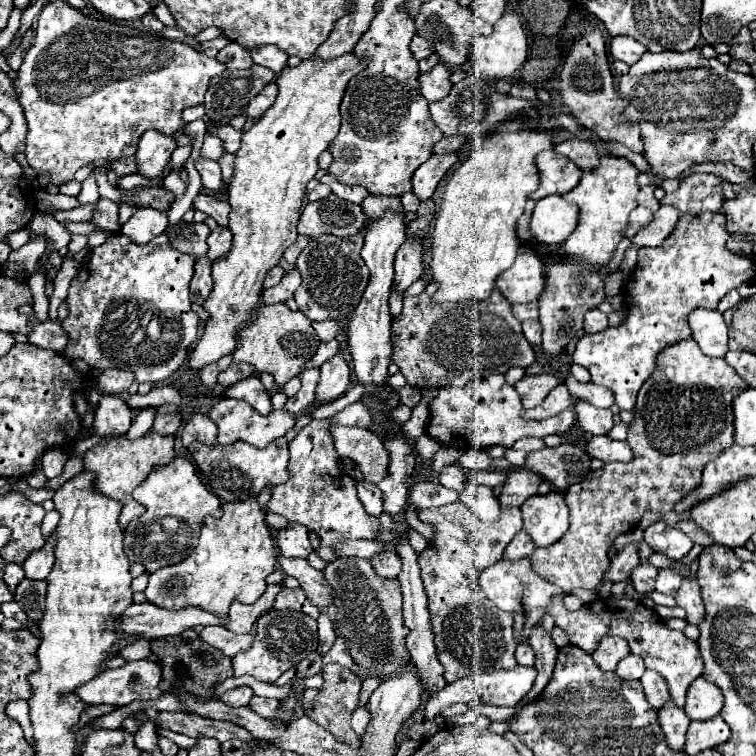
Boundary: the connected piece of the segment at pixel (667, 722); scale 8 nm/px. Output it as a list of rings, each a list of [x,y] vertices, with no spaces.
[[[669,700],[669,704],[665,704],[665,708],[661,708],[659,724],[661,724],[665,740],[673,752],[681,752],[681,748],[685,744],[685,734],[687,734],[689,722],[691,720],[685,716],[685,710],[677,708],[671,700]]]

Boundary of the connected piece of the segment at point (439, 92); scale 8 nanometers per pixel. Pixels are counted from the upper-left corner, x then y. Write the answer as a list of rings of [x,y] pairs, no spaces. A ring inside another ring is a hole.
[[[437,64],[433,70],[425,72],[419,76],[419,84],[421,84],[421,96],[425,96],[425,100],[429,102],[437,102],[443,100],[449,90],[451,90],[451,82],[449,82],[449,68],[445,68],[445,64]]]

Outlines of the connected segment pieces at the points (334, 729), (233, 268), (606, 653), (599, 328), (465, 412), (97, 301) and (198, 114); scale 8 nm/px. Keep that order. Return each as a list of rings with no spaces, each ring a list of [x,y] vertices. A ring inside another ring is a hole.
[[[325,664],[321,668],[321,676],[323,676],[323,686],[321,686],[321,690],[315,698],[315,704],[307,712],[307,716],[315,724],[325,728],[329,734],[333,734],[333,738],[337,738],[339,742],[345,742],[345,744],[351,744],[353,748],[359,748],[361,738],[351,728],[351,714],[353,714],[353,710],[357,708],[357,702],[359,702],[361,680],[355,674],[351,674],[351,670],[347,670],[339,664]]]
[[[343,54],[333,60],[309,58],[297,66],[287,66],[275,80],[279,94],[275,104],[243,134],[241,148],[235,154],[235,168],[229,182],[233,248],[229,256],[213,262],[215,288],[203,308],[211,314],[203,338],[191,352],[189,366],[199,372],[205,364],[217,362],[235,350],[237,332],[251,320],[259,304],[261,282],[269,268],[277,266],[285,248],[297,238],[299,212],[303,208],[305,186],[317,174],[317,158],[339,132],[339,104],[347,82],[365,70],[367,62],[355,54]]]
[[[609,636],[601,640],[599,648],[593,652],[593,660],[603,672],[615,672],[619,660],[625,658],[627,654],[629,646],[625,644],[625,640],[621,640],[619,636]]]
[[[589,310],[585,314],[585,322],[583,322],[583,330],[587,334],[595,334],[595,332],[603,332],[607,328],[607,314],[603,314],[601,310]]]
[[[491,374],[487,378],[475,378],[467,386],[451,386],[451,388],[439,388],[437,398],[431,402],[431,418],[427,426],[427,434],[435,438],[441,444],[469,450],[479,446],[487,448],[491,444],[501,444],[509,448],[513,442],[537,436],[545,438],[549,434],[563,434],[567,432],[575,422],[573,410],[563,410],[561,414],[533,422],[533,420],[521,420],[521,398],[515,392],[513,386],[505,384],[503,374]],[[463,440],[463,444],[461,444]]]
[[[123,234],[111,236],[105,244],[91,250],[89,260],[81,264],[71,280],[67,306],[69,316],[61,322],[69,342],[61,352],[67,360],[81,358],[91,368],[121,368],[131,370],[137,382],[163,382],[175,374],[187,358],[191,344],[197,340],[199,318],[191,310],[189,282],[193,278],[195,258],[177,252],[167,234],[153,238],[149,244],[139,246]]]
[[[204,105],[189,107],[182,112],[182,118],[185,122],[185,126],[192,121],[202,119],[204,115],[205,115]]]

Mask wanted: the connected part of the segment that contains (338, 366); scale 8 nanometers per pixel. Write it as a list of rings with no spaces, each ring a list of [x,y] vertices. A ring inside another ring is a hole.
[[[335,354],[329,362],[321,366],[321,378],[315,388],[315,400],[317,402],[333,402],[339,396],[343,396],[349,388],[349,364],[343,358],[343,354]]]

